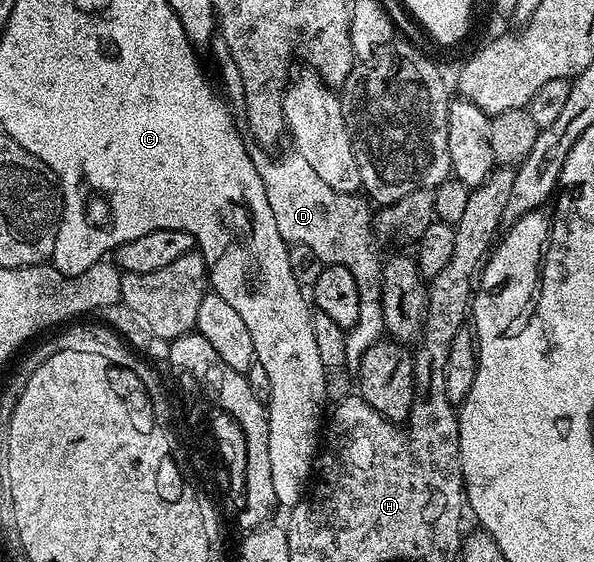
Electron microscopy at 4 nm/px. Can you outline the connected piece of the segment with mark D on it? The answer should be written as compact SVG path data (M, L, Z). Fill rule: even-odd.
M254 144L250 146L250 151L253 167L257 167L257 175L261 175L261 183L265 183L265 196L269 198L269 208L273 211L273 220L277 223L277 231L281 231L281 239L291 247L304 245L317 260L323 261L319 263L324 266L340 265L345 267L353 275L353 279L357 279L361 312L359 324L346 330L348 346L366 347L375 344L385 333L382 311L383 282L381 280L381 258L379 259L375 254L373 209L368 198L363 195L333 191L333 187L329 187L329 183L325 183L325 179L321 179L321 175L317 175L317 171L313 171L313 167L309 167L309 163L305 163L305 159L297 152L287 151L282 155L272 156L268 150Z

